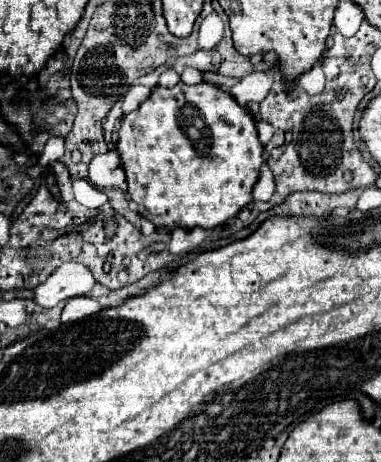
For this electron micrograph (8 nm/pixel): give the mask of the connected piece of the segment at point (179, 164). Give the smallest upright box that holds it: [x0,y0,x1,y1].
[117,81,263,229]

